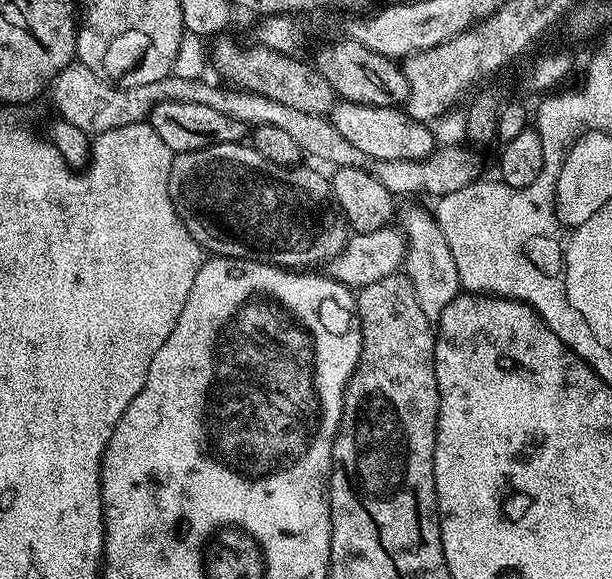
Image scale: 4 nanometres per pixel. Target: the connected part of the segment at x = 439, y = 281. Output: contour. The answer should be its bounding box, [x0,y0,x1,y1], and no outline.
[400,207,460,324]

